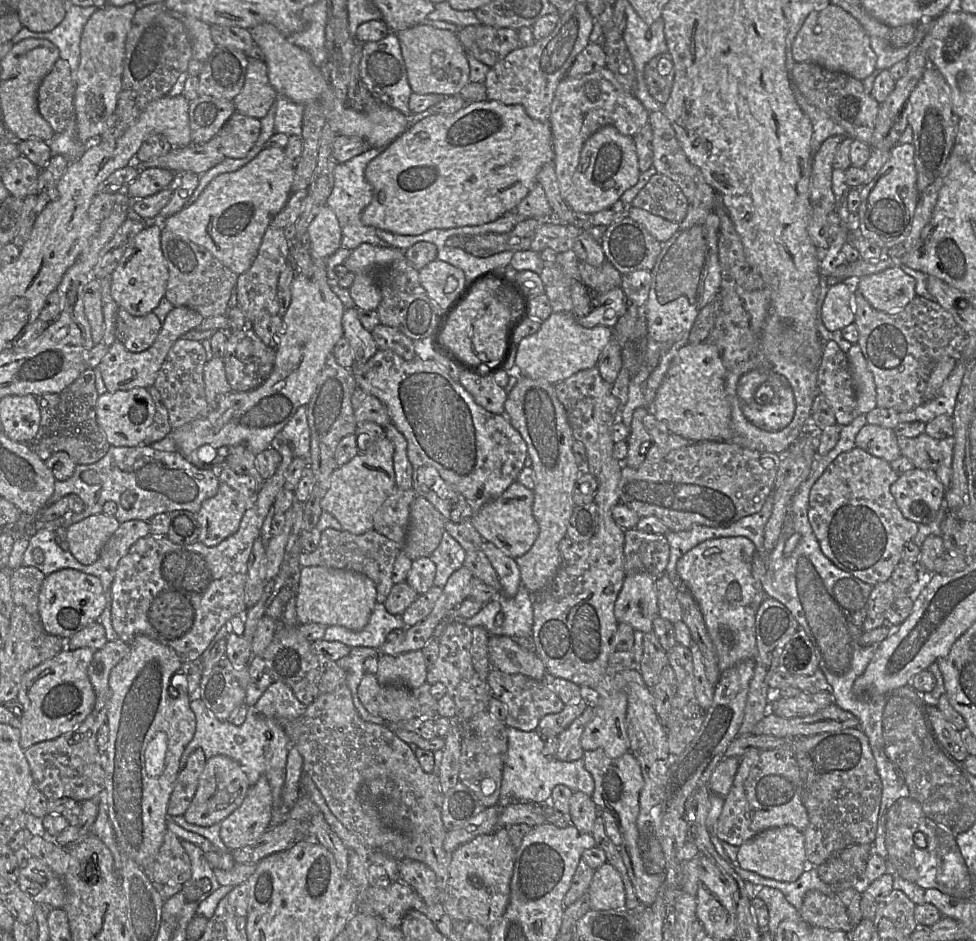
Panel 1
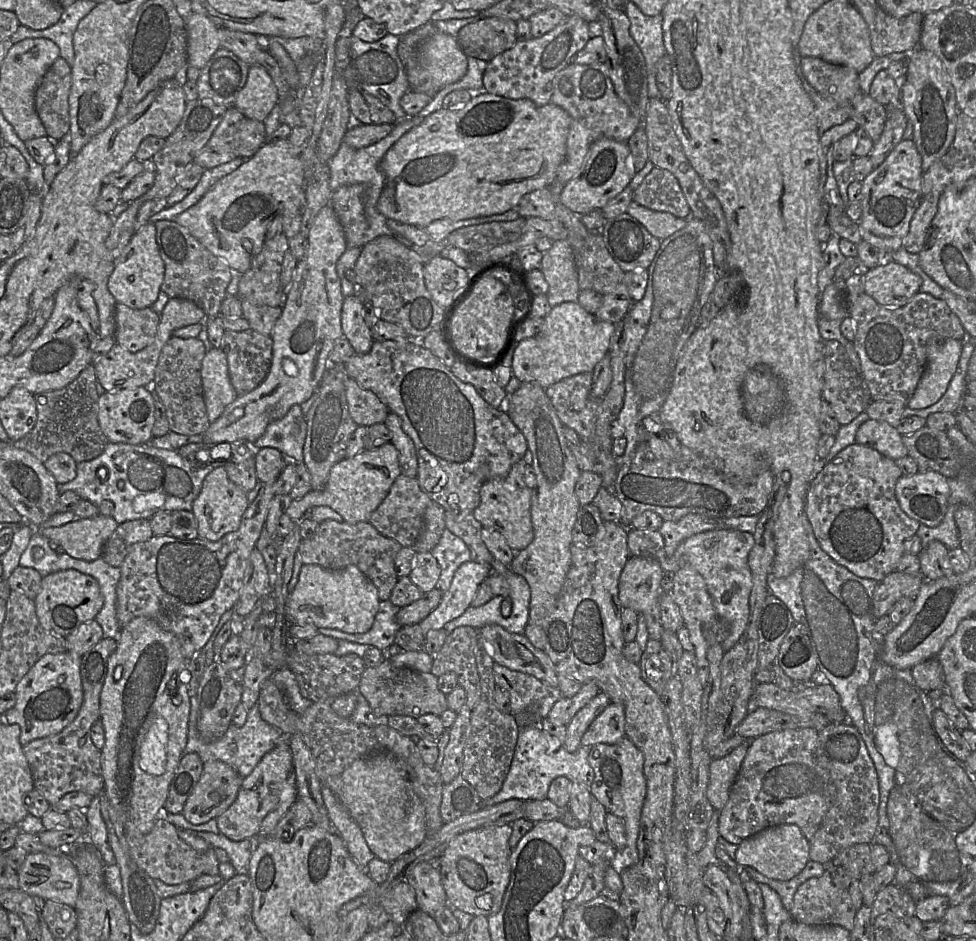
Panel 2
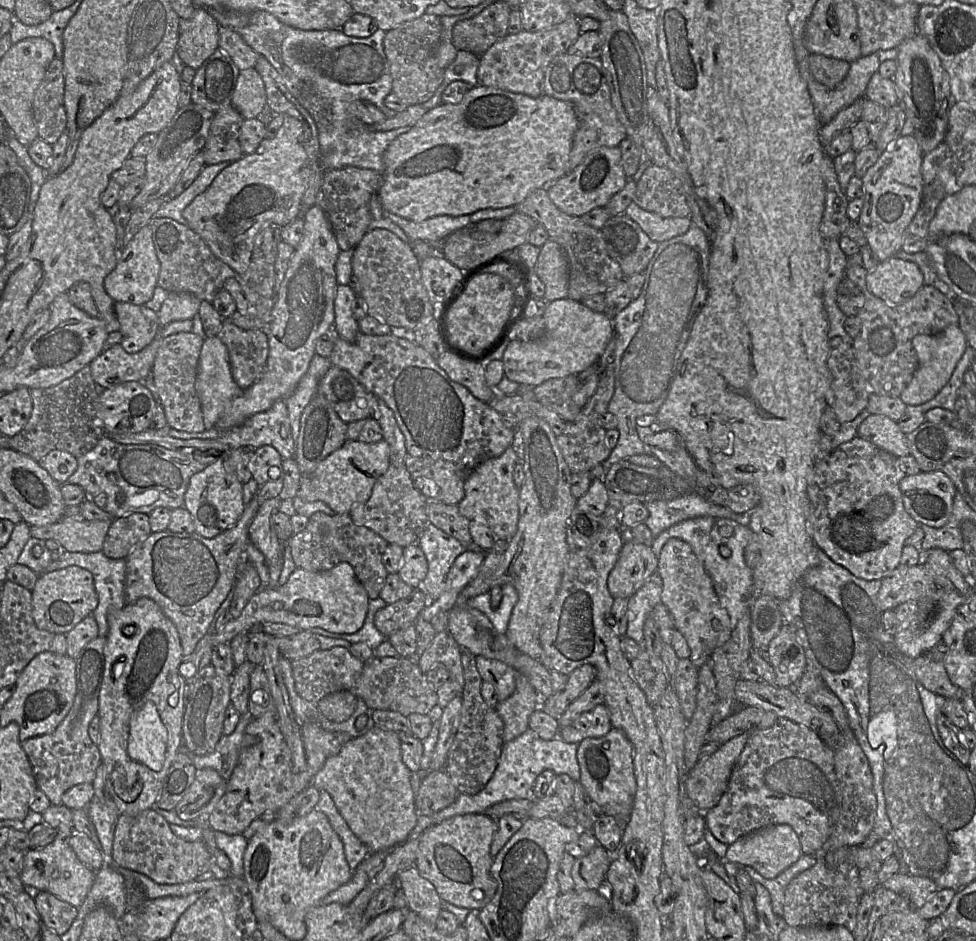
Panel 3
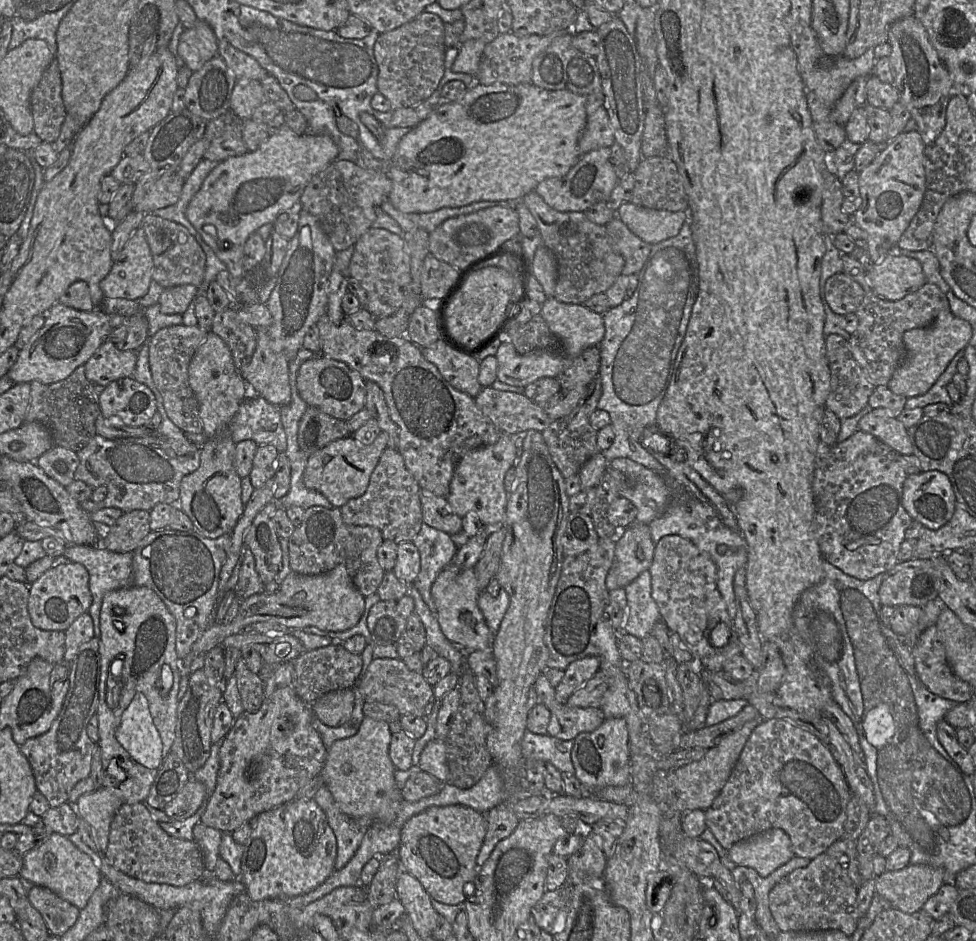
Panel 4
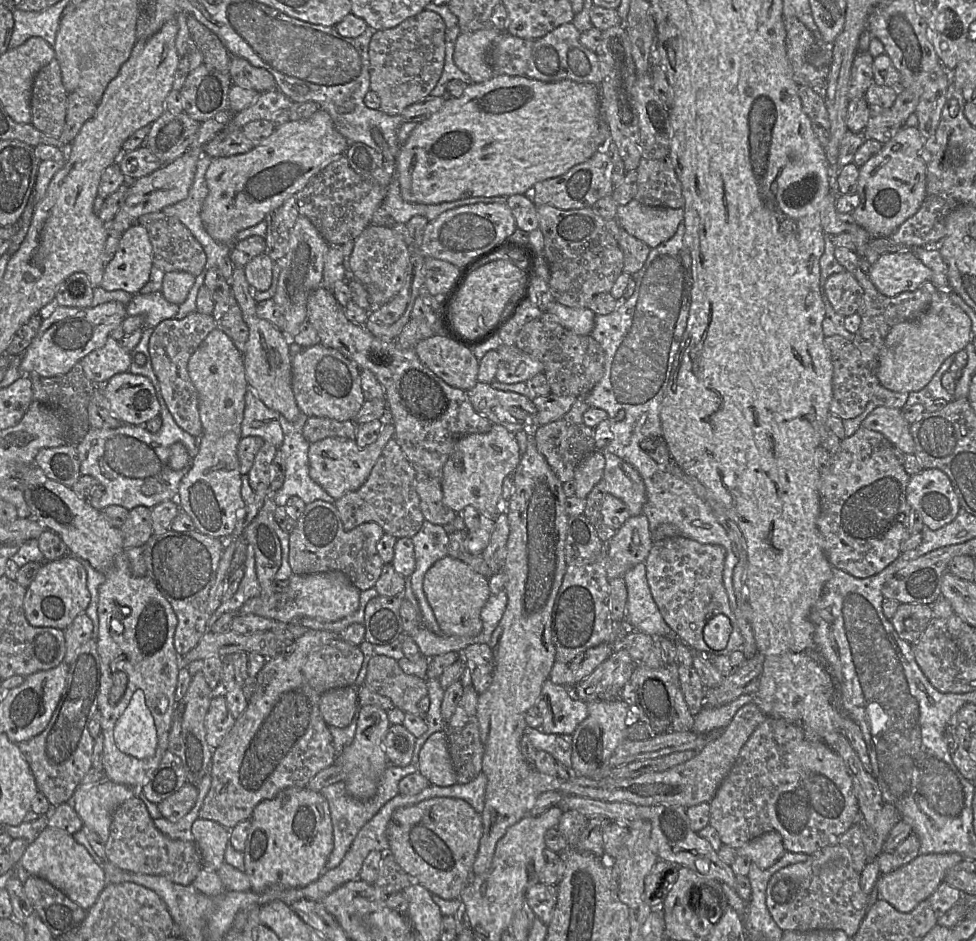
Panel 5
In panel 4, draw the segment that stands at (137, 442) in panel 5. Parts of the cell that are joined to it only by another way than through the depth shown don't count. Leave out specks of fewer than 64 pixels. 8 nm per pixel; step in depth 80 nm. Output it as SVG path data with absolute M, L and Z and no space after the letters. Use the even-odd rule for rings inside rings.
M158 389L152 393L162 418L155 431L140 438L107 439L97 434L87 446L76 452L80 464L74 473L74 480L81 480L93 489L100 486L107 488L103 501L94 502L90 499L80 504L87 513L110 507L127 513L133 510L150 511L158 503L177 505L182 479L198 469L199 446L206 441L205 435L198 433L196 436L189 436L188 440L185 432L169 419Z

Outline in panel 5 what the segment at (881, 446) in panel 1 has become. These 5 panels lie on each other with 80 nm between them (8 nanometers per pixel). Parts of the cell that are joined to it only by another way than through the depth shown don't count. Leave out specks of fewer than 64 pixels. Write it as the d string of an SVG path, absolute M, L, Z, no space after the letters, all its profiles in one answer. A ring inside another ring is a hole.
M878 406L861 426L880 432L904 454L914 454L915 443L910 432L910 425L901 409Z

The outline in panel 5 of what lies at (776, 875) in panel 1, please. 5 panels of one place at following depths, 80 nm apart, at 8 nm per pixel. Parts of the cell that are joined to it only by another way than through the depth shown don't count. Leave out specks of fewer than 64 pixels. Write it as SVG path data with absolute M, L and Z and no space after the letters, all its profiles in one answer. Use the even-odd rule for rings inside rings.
M770 831L735 849L736 855L747 857L760 869L765 870L777 862L786 852L782 836Z

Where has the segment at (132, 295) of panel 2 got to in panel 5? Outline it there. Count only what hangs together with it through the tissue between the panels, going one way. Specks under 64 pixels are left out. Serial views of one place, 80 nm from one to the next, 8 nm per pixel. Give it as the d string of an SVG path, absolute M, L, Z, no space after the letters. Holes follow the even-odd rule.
M135 223L120 237L114 257L105 265L101 287L139 293L153 267L152 245L145 227Z

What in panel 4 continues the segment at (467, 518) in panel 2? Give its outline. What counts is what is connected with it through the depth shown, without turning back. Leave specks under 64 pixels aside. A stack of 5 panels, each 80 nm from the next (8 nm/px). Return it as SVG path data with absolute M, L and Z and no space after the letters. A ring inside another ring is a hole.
M420 489L423 522L449 535L463 531L462 518L451 512L446 498Z

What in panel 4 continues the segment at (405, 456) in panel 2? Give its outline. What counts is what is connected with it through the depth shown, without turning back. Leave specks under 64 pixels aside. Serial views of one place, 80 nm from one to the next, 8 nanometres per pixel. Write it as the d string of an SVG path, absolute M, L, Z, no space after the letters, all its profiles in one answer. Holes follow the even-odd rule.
M366 381L365 393L365 408L370 412L372 418L378 422L381 431L387 433L387 446L398 449L398 427L390 417L383 391L375 382Z

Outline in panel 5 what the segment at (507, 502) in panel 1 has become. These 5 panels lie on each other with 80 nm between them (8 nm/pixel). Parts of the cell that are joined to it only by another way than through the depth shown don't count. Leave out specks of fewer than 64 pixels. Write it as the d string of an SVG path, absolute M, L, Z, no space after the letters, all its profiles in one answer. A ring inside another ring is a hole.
M493 424L490 431L486 433L469 434L460 438L443 467L443 476L440 481L443 503L456 513L461 513L466 506L473 506L481 515L495 520L504 504L501 497L504 479L514 473L520 459L515 433L508 431L502 425Z

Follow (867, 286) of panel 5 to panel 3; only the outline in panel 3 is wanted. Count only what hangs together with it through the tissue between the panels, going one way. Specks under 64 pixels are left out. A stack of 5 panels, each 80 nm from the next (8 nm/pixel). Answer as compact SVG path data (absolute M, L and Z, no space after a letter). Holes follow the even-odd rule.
M861 265L847 266L845 270L847 279L859 287L865 298L864 306L856 315L860 321L861 329L853 340L854 355L864 377L870 384L871 393L900 397L918 368L918 356L913 348L912 339L919 334L937 335L950 325L959 325L959 316L954 308L954 300L931 285L923 285L911 299L902 304L888 304L869 291L866 275L867 270Z

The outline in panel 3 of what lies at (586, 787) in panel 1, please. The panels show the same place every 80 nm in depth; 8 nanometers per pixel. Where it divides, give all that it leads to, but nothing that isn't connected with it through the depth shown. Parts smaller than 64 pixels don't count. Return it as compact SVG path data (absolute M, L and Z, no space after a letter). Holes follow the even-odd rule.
M528 728L523 734L503 745L496 770L487 785L477 794L459 793L455 801L447 808L429 815L419 815L418 822L408 839L419 838L424 831L433 825L466 813L484 814L490 807L511 799L535 799L533 787L537 777L546 770L556 774L566 774L574 781L580 778L580 767L577 760L578 743L565 742L561 738L542 739Z

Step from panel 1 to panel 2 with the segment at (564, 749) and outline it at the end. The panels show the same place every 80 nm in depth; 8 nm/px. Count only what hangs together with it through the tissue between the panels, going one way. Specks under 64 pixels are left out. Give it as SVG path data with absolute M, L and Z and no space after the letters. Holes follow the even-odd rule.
M602 691L582 709L580 709L566 725L566 738L563 747L568 752L575 752L581 746L581 738L592 721L608 706L609 697Z

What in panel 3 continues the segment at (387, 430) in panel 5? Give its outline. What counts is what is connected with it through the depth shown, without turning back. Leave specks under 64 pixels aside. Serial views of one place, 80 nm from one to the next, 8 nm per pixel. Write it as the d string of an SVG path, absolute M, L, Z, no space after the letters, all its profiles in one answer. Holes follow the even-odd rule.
M384 439L375 443L346 441L327 456L313 473L302 474L297 496L308 502L322 501L335 513L349 514L353 506L365 503L370 498L376 481L390 464L389 445Z

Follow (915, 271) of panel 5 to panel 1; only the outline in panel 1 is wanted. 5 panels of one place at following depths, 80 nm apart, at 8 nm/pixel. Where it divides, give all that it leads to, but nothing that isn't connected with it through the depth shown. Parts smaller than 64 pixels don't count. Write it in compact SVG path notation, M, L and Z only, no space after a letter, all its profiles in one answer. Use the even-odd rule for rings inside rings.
M895 265L882 272L861 278L853 284L856 291L860 292L871 306L879 311L892 312L907 306L916 295L916 281L906 274L900 265Z

